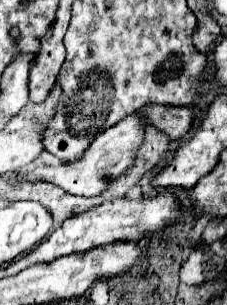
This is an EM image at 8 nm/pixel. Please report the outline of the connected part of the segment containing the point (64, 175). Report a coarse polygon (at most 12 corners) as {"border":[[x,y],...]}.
{"border":[[135,112],[101,132],[83,160],[21,172],[101,196],[135,162],[147,122]]}

